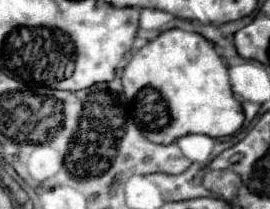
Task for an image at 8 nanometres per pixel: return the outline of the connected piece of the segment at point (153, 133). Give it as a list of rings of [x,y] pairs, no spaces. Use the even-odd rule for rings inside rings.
[[[170,29],[146,43],[126,65],[122,85],[134,109],[134,123],[152,143],[170,145],[190,133],[228,137],[244,123],[244,109],[232,93],[224,61],[198,33]]]

